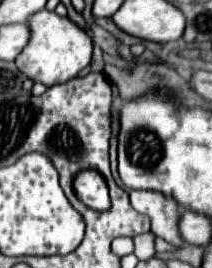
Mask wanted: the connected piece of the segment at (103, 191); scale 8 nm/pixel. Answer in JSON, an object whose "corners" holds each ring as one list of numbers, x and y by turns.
{"corners":[[93,170,79,172,75,178,75,194,91,210,109,210,111,208,107,184,99,172,93,172]]}

